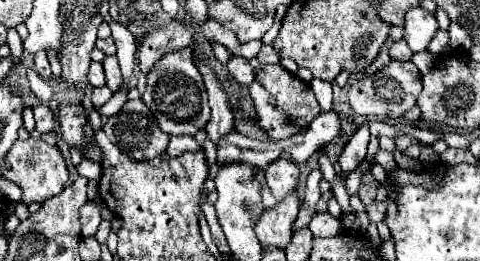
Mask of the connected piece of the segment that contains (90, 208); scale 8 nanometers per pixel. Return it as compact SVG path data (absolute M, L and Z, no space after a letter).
M86 201L80 209L80 223L82 223L82 237L94 237L100 225L100 207L94 201Z

